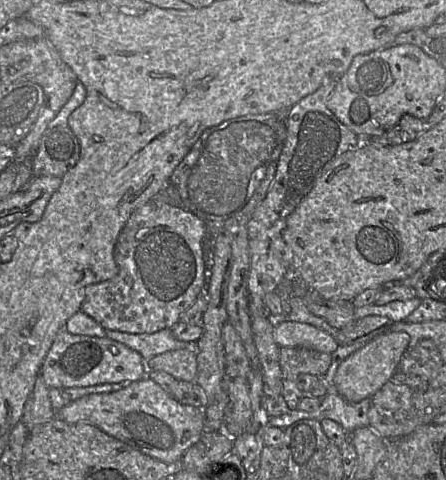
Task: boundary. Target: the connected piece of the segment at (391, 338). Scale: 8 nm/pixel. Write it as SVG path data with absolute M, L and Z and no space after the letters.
M384 332L350 354L337 368L334 385L338 394L348 402L357 403L372 396L387 382L398 368L407 350L410 337L405 332Z

